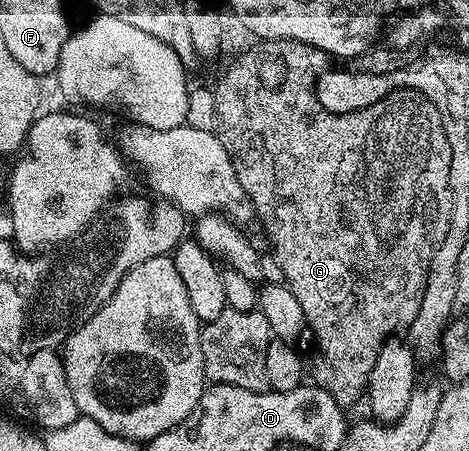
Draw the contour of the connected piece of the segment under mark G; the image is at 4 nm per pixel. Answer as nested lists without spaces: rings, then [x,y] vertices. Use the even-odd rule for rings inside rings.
[[[263,39],[253,44],[255,47],[250,47],[230,68],[226,71],[226,76],[219,81],[218,87],[213,88],[214,96],[216,97],[216,117],[218,118],[218,126],[216,134],[225,145],[228,153],[231,155],[231,160],[235,165],[236,177],[243,186],[244,193],[249,197],[252,206],[254,207],[254,214],[266,226],[266,231],[270,234],[270,239],[274,242],[273,254],[276,256],[279,265],[282,266],[282,278],[288,284],[289,289],[295,294],[295,297],[300,301],[300,306],[304,311],[306,324],[309,330],[314,331],[314,335],[318,338],[318,347],[322,350],[322,360],[314,367],[314,375],[317,386],[325,387],[326,392],[339,403],[344,409],[350,409],[357,399],[363,398],[366,382],[372,373],[372,365],[376,365],[376,357],[380,357],[380,349],[386,344],[387,339],[397,336],[398,330],[409,328],[410,323],[416,317],[416,312],[420,310],[420,297],[424,297],[424,285],[428,281],[428,265],[432,265],[432,253],[436,253],[436,249],[440,249],[440,241],[444,241],[444,233],[448,233],[448,225],[452,217],[452,189],[450,188],[450,166],[452,165],[452,149],[448,145],[448,137],[446,136],[446,126],[442,124],[442,112],[439,111],[433,98],[429,94],[421,95],[421,90],[418,89],[394,89],[389,95],[383,95],[381,99],[377,99],[371,107],[366,107],[362,111],[348,111],[345,113],[335,113],[324,109],[318,100],[318,89],[316,80],[322,74],[324,68],[327,66],[327,56],[320,49],[316,49],[307,43],[301,43],[295,39]]]

